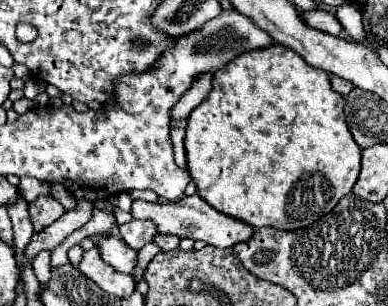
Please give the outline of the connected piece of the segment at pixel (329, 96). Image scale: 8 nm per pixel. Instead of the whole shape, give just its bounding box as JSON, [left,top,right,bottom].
[184,43,362,231]

